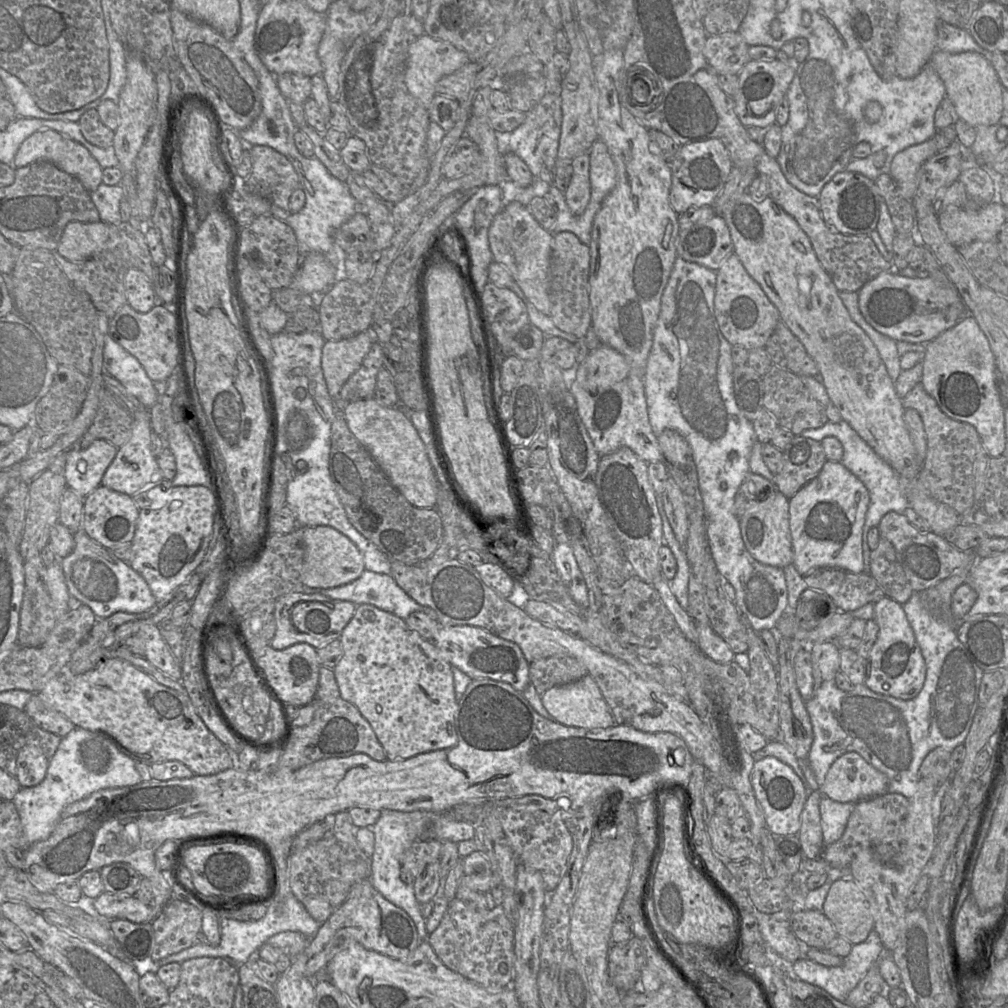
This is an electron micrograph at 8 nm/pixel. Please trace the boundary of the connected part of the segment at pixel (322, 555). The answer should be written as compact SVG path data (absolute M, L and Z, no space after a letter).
M330 526L304 527L304 557L300 581L312 588L333 588L357 579L365 570L363 557L356 545Z

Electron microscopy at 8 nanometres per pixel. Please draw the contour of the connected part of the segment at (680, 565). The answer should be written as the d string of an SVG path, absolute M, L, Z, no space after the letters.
M657 495L657 505L662 517L664 543L669 547L677 561L677 572L670 580L670 589L677 598L679 604L687 610L689 605L689 578L690 564L687 560L685 549L677 541L670 523L666 517L662 496Z

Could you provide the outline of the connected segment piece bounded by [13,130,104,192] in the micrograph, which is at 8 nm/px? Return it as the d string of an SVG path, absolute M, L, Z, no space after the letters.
M40 130L27 137L20 145L13 166L21 168L33 162L50 162L64 172L76 177L89 192L94 192L102 183L103 168L82 144L54 130Z

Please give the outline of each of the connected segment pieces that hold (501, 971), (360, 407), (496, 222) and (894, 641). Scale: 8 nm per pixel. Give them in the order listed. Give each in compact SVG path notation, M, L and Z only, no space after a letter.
M454 898L438 928L427 937L439 959L452 971L492 993L498 993L514 979L514 929L501 905L487 913L468 909Z
M373 397L350 402L343 412L349 429L370 452L390 483L417 508L434 508L438 482L425 445L411 419L396 407L386 407Z
M511 202L496 215L489 229L494 261L503 265L527 299L546 316L551 312L550 264L554 234L546 231L527 207Z
M883 597L874 604L873 620L879 627L877 639L867 659L866 687L897 699L915 698L923 688L926 664L902 604Z

